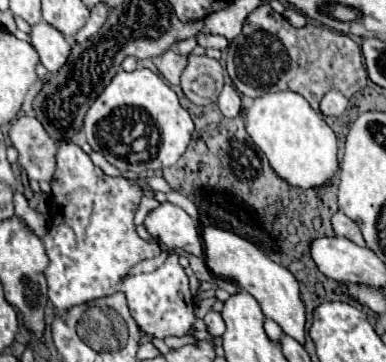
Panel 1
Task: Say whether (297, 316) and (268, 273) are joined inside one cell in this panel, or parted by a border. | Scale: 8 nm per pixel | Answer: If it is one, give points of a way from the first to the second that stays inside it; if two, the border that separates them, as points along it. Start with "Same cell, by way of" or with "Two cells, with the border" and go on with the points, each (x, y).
Same cell, by way of (289, 305)

